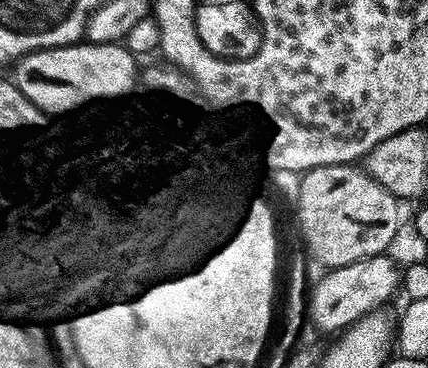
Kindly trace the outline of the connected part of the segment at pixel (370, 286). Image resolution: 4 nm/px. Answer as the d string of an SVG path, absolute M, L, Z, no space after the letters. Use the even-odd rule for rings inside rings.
M388 254L376 255L370 259L364 259L358 263L352 263L346 267L335 267L324 272L325 276L318 281L317 284L312 284L311 290L307 295L307 319L310 323L321 331L333 331L332 333L340 333L349 327L351 324L362 319L364 315L368 315L371 311L376 311L392 297L396 291L399 291L399 284L402 282L403 275L395 264L389 260Z

